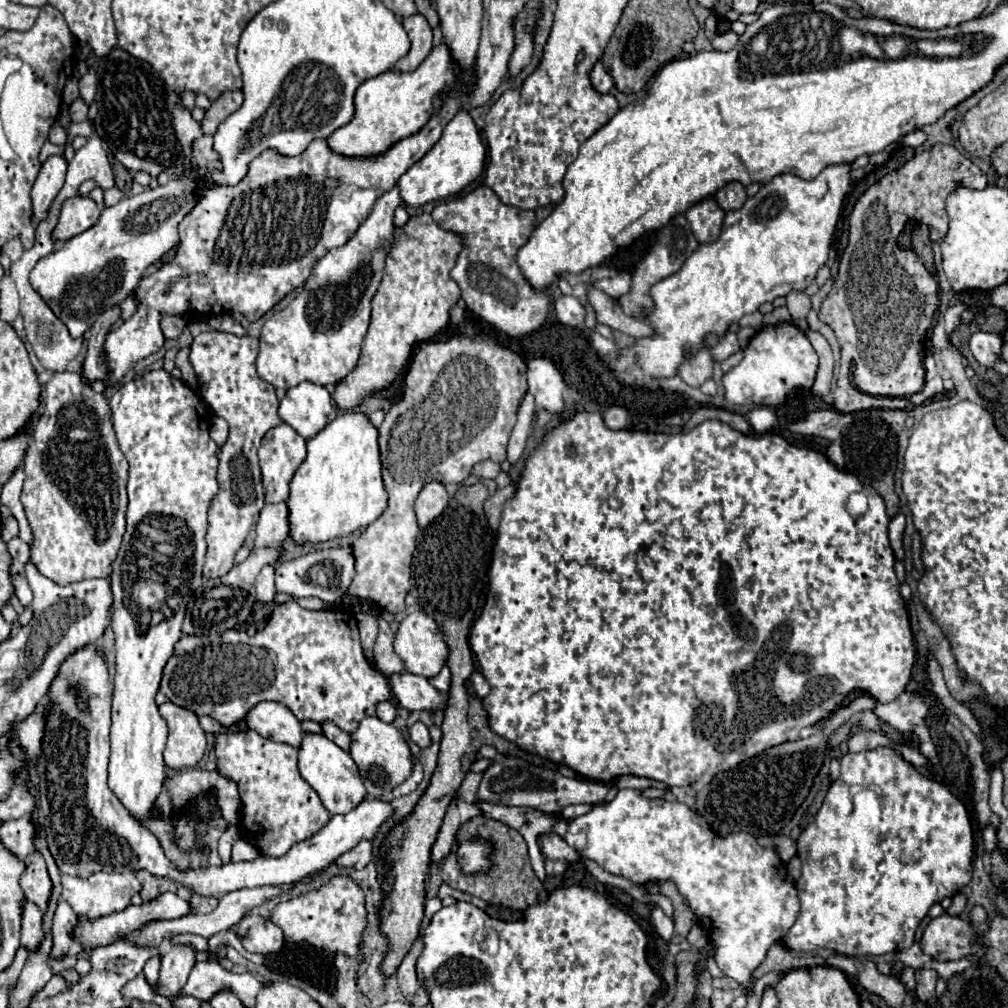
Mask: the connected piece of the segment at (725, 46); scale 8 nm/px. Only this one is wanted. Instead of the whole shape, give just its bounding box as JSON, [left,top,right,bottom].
[712,31,738,51]

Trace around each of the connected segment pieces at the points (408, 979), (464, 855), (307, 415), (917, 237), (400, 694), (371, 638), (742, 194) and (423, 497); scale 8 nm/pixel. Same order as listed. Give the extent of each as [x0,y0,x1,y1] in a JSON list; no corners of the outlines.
[[398,937,428,1007],[456,841,490,873],[278,383,334,439],[912,223,936,273],[390,673,448,711],[356,613,378,663],[716,183,746,213],[414,481,448,527]]

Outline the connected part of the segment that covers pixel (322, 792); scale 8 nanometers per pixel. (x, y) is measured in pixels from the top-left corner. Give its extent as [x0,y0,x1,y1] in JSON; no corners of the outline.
[298,733,368,815]

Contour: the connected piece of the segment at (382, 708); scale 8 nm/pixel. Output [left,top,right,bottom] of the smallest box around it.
[376,701,396,723]

